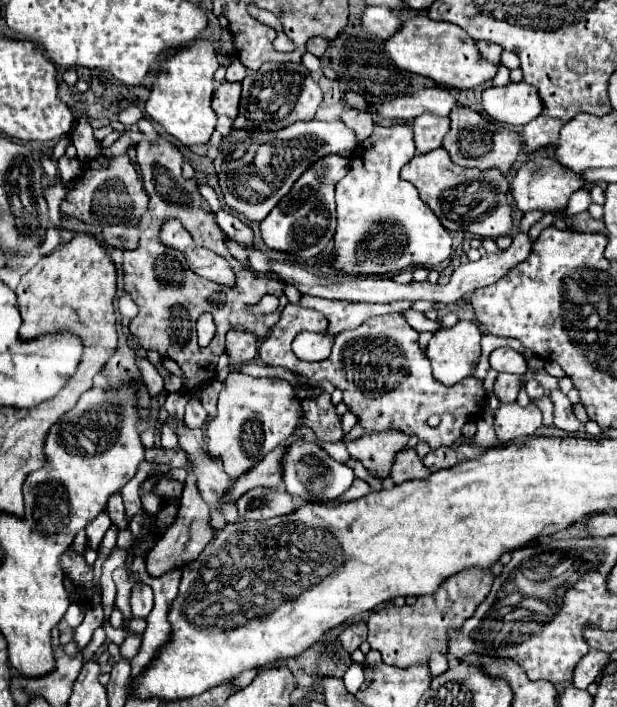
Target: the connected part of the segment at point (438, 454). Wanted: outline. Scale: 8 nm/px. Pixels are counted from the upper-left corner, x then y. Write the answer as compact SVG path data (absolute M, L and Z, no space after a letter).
M443 447L443 449L435 449L431 453L427 453L423 457L423 463L429 471L439 471L439 469L447 469L457 465L457 453L453 447Z

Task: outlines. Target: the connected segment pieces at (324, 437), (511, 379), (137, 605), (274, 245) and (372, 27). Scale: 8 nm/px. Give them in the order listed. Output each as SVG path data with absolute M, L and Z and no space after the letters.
M329 395L309 397L301 403L303 425L307 425L319 441L341 441L341 417L335 413L335 405L329 401Z
M499 373L495 387L493 387L493 395L501 401L501 403L511 403L517 399L517 393L523 385L523 379L517 375L509 375L509 373Z
M137 583L131 591L131 609L133 609L133 617L141 617L145 619L151 609L153 609L153 591L149 585L145 583Z
M329 155L317 161L307 173L303 173L289 195L285 195L279 205L261 221L261 237L265 245L273 251L295 255L297 259L311 259L325 251L335 233L335 183L349 171L349 159L339 155Z
M367 7L363 15L363 29L369 33L375 33L381 39L393 37L403 25L401 15L387 7Z

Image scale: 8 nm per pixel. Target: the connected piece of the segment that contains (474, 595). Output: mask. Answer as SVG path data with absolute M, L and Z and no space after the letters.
M465 569L457 575L447 577L435 595L419 595L415 605L387 605L367 617L369 625L369 637L367 643L371 649L379 651L383 655L383 661L387 665L395 667L409 667L417 663L427 663L431 651L447 653L447 629L449 625L461 625L465 619L473 615L473 609L487 597L493 573L489 569Z

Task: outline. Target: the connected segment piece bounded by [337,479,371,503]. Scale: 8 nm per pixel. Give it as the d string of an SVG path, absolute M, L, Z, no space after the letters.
M355 479L355 481L353 481L353 485L345 491L345 495L341 495L341 497L339 497L339 501L337 501L337 503L343 503L343 501L355 501L355 499L359 499L359 497L365 497L369 491L371 491L371 487L369 487L365 481Z

